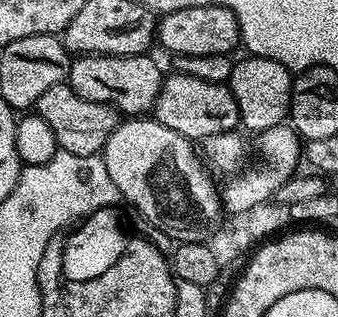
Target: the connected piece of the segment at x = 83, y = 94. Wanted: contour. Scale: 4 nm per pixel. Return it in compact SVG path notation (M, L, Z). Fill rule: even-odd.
M83 54L75 57L70 63L68 85L74 89L76 96L84 100L92 100L96 104L111 106L122 116L146 116L151 113L160 96L164 71L158 67L158 62L145 54Z

